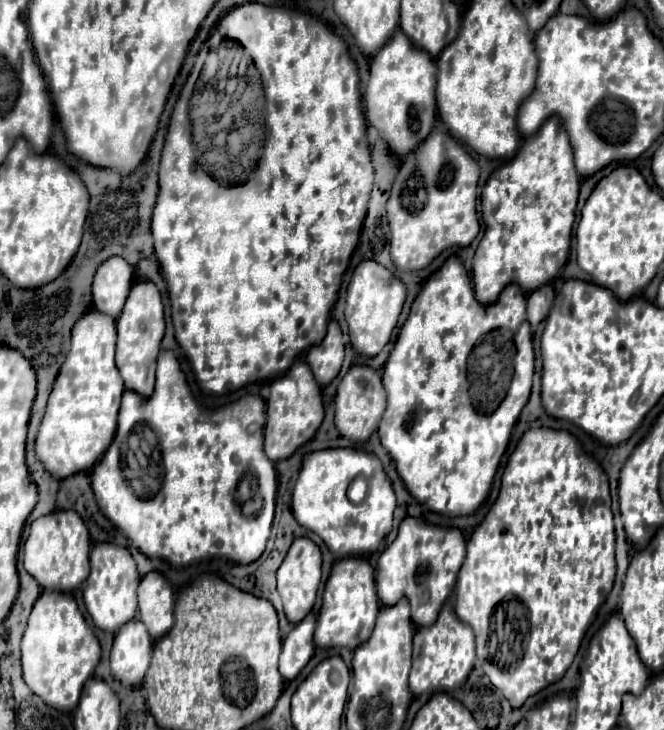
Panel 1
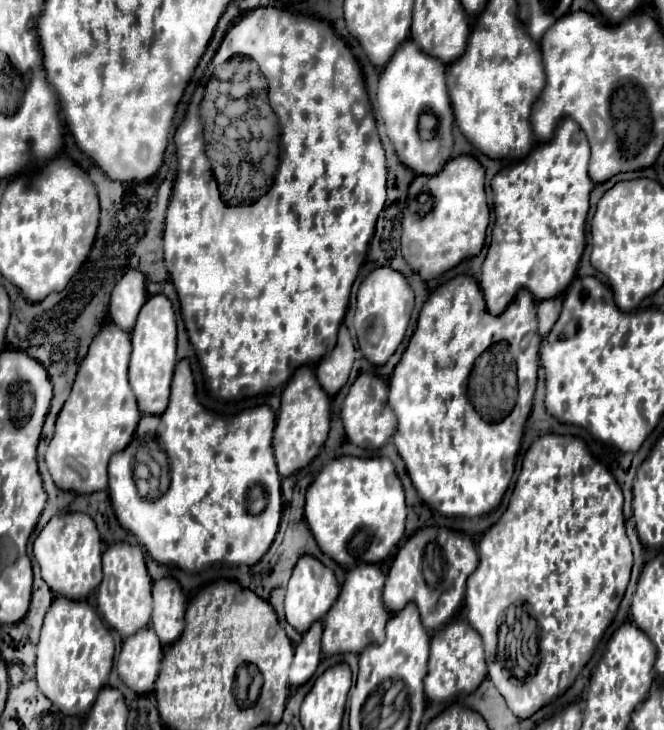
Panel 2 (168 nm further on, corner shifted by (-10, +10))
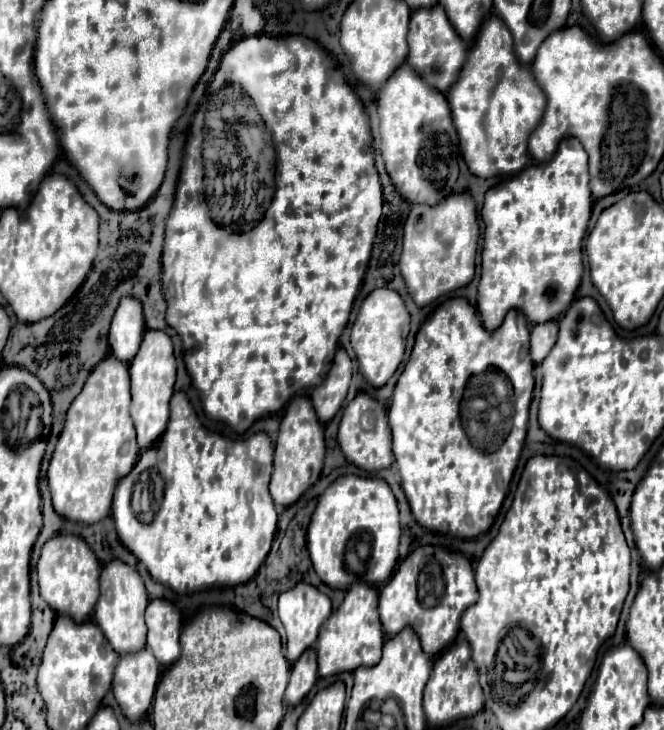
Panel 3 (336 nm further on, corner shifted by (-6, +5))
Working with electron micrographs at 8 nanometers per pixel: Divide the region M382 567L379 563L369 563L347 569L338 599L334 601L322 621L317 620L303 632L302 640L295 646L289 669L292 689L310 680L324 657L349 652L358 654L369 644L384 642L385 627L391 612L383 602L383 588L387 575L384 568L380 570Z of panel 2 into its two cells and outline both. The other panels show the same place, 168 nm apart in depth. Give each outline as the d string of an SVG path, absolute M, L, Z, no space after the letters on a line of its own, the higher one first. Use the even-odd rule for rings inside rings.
M369 563L347 569L338 599L334 601L321 624L321 650L324 657L344 653L360 653L369 644L380 644L385 639L385 627L391 612L383 602L383 588L387 578L382 564Z
M317 620L303 632L302 640L294 649L294 656L289 669L289 681L292 689L306 683L316 672L323 660L321 637L323 625Z

